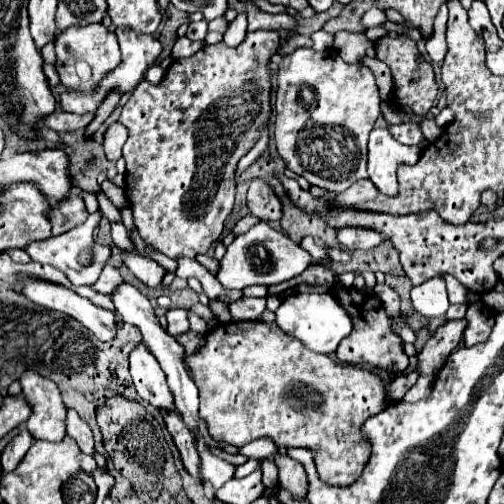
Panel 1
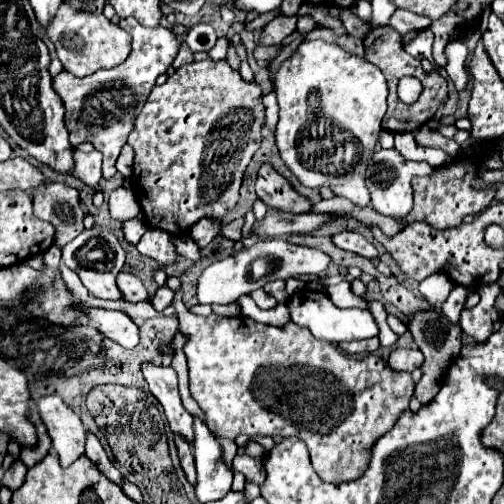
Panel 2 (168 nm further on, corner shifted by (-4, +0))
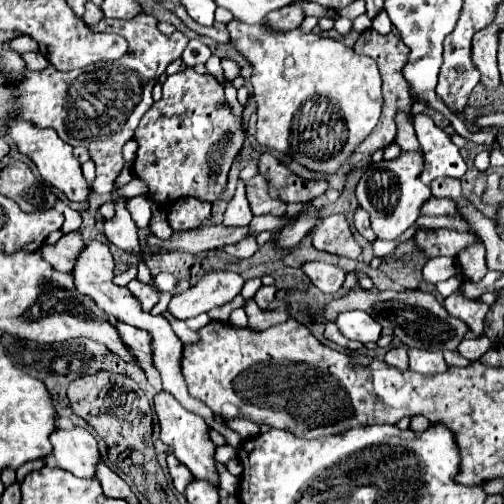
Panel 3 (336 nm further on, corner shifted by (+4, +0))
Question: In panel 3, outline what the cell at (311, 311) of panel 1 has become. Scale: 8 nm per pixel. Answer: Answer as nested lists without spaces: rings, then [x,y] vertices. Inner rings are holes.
[[[352,310],[352,312],[344,312],[336,318],[336,324],[340,328],[340,332],[350,338],[350,340],[358,340],[362,344],[366,342],[378,342],[382,326],[366,312],[360,310]]]

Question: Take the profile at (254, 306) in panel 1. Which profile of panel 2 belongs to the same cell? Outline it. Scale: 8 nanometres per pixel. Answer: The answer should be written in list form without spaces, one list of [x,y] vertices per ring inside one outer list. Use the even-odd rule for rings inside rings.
[[[256,290],[256,292],[252,292],[250,296],[254,298],[254,302],[256,302],[260,308],[274,308],[274,306],[278,304],[278,302],[276,302],[276,298],[268,296],[264,290]]]

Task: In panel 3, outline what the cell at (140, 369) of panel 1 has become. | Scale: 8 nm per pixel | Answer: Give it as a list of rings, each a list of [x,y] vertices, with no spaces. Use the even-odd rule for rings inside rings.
[[[162,392],[154,398],[154,408],[156,408],[156,416],[160,420],[160,428],[162,428],[162,434],[160,434],[162,442],[172,448],[174,456],[184,466],[188,466],[188,470],[194,474],[196,480],[204,480],[204,482],[218,486],[220,478],[218,478],[216,460],[214,460],[216,444],[208,436],[208,426],[206,426],[204,418],[200,418],[200,416],[192,414],[190,410],[186,410],[184,406],[180,406],[180,402],[168,392]]]

